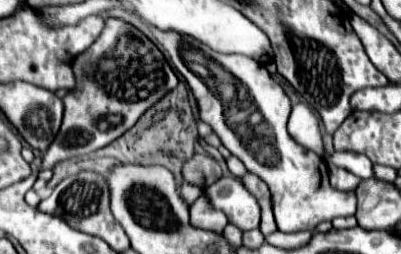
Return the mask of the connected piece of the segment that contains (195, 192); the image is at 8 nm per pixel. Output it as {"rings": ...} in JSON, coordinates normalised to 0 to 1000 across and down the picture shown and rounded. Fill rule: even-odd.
{"rings":[[[456,717],[456,732],[451,732],[451,772],[456,772],[461,795],[471,795],[471,803],[481,803],[481,787],[491,787],[501,756],[506,756],[501,740],[491,740],[491,732],[471,724],[471,717]]]}

